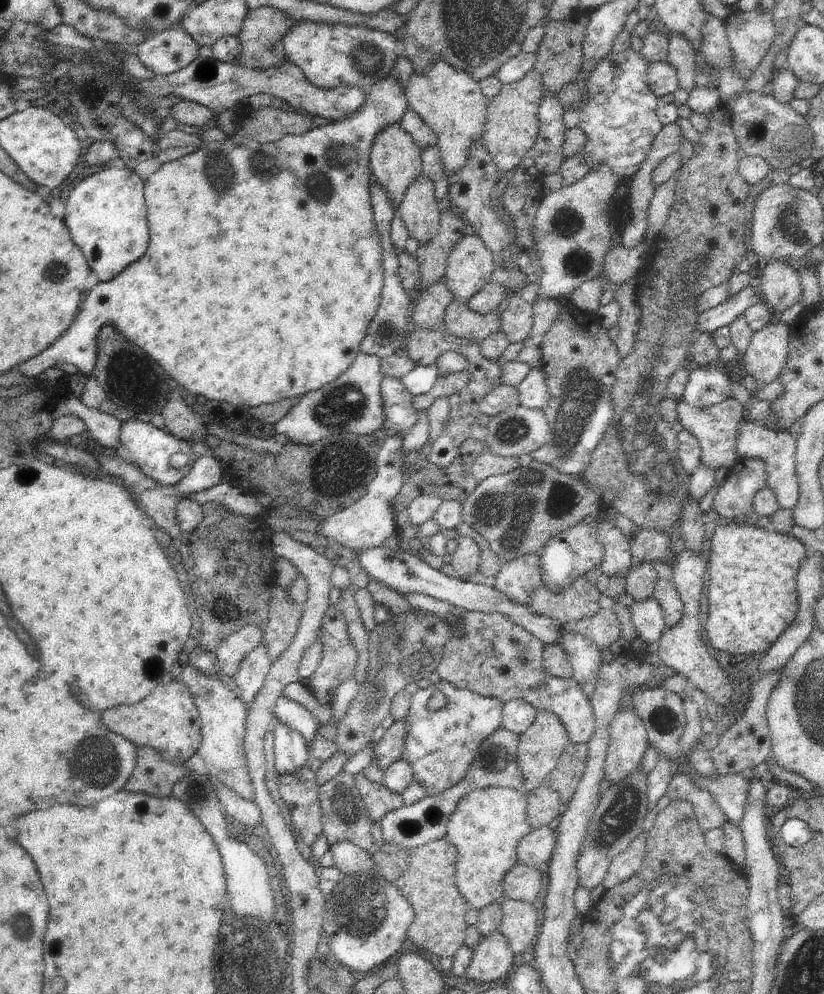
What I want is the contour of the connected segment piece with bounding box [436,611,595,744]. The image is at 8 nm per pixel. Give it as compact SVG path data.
M468 611L458 624L436 668L441 681L484 697L498 698L505 704L518 699L532 704L538 711L554 712L566 728L569 743L590 742L595 730L591 701L573 677L547 674L542 664L545 645L538 638L502 614Z

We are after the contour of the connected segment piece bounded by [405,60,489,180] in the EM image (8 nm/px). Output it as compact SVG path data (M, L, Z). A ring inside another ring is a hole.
M438 60L424 74L414 72L405 90L409 107L437 135L442 156L442 170L450 180L450 174L458 172L468 162L468 152L474 140L482 140L486 130L486 106L489 100L470 72L456 70L448 60Z

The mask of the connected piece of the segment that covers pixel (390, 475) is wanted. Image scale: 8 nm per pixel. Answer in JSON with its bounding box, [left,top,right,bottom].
[314,436,404,551]

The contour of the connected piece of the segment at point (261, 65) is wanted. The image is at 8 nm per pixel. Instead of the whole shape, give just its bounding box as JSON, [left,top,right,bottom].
[233,7,296,71]

